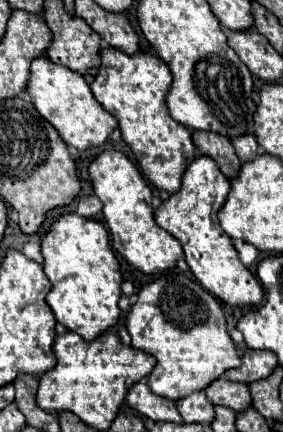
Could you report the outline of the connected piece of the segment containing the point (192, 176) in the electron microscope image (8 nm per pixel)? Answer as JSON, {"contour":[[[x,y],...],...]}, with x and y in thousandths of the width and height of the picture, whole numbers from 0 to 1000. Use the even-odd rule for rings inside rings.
{"contour":[[[700,363],[664,382],[643,410],[643,442],[608,451],[601,465],[587,465],[551,488],[551,516],[643,563],[657,604],[721,669],[735,669],[799,706],[898,711],[926,701],[933,674],[912,646],[848,604],[841,581],[820,567],[820,553],[777,530],[770,516],[770,488],[784,484],[806,447],[813,419],[777,400],[777,391],[763,391],[763,377],[742,363]],[[657,451],[664,461],[643,461]]]}

